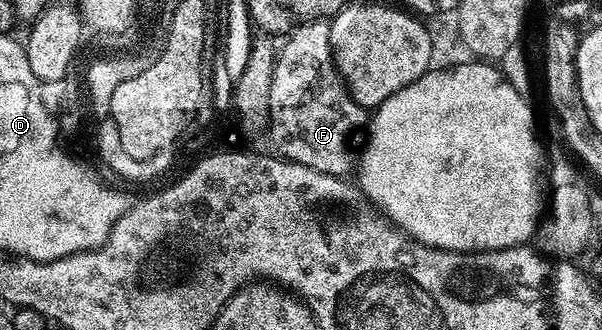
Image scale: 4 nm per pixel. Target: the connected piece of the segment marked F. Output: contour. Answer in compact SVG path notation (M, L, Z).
M327 20L306 21L297 25L283 38L276 54L274 79L270 82L270 103L268 104L268 127L266 137L272 140L271 152L285 161L322 171L326 175L347 178L354 169L354 153L348 146L348 140L355 129L369 124L369 110L363 109L349 93L344 78L336 69L330 47L330 24Z

